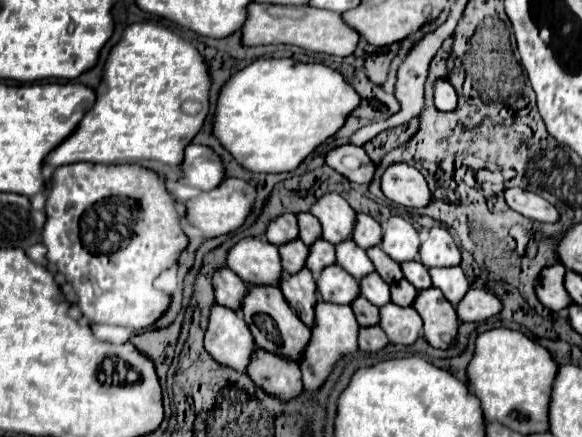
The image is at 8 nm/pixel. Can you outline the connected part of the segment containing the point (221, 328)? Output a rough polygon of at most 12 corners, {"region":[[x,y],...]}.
{"region":[[211,308],[205,348],[247,374],[257,350],[243,314]]}

